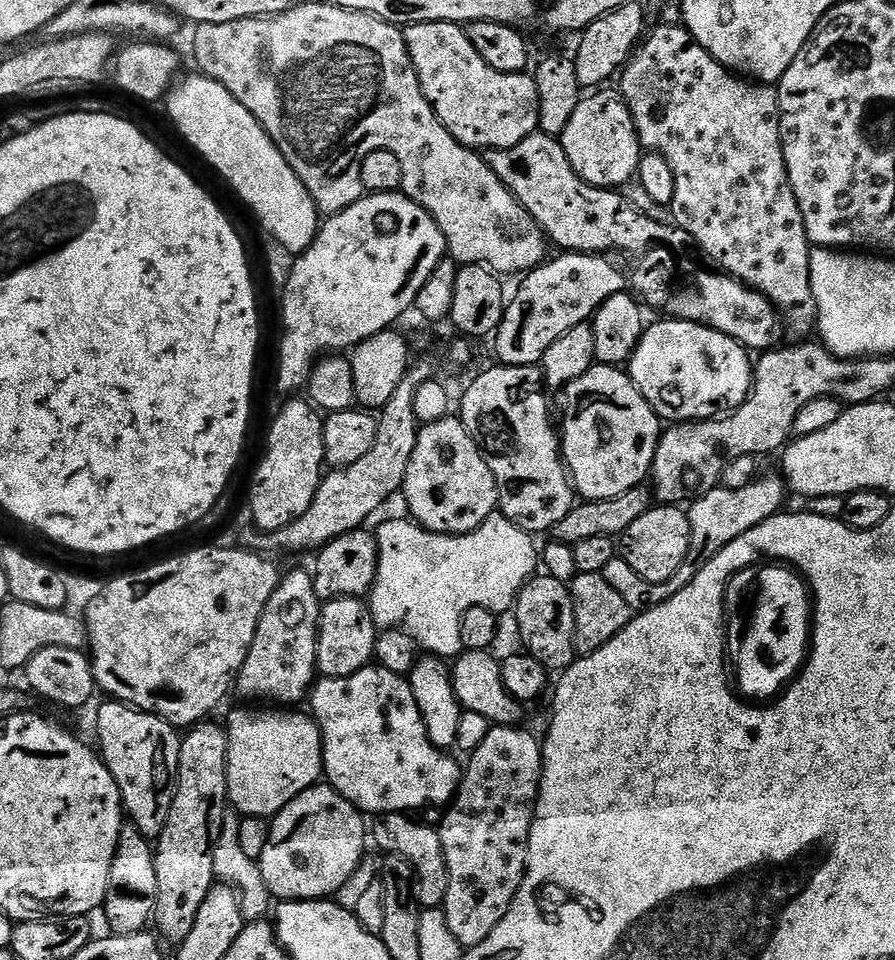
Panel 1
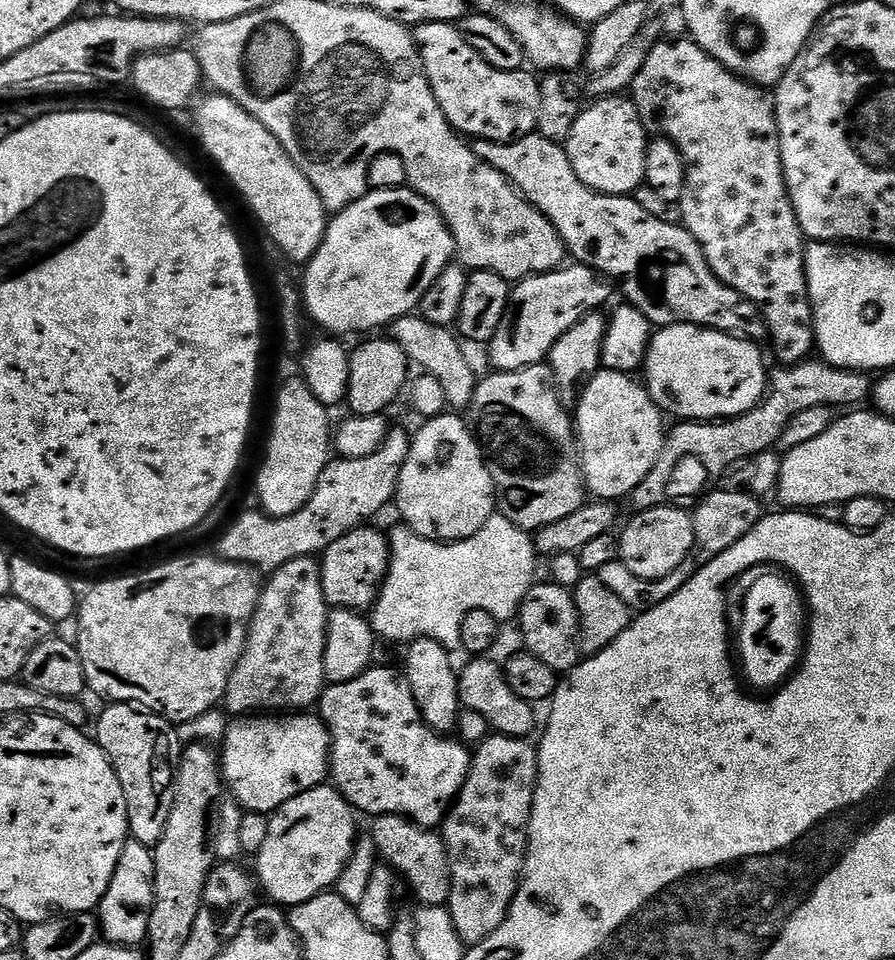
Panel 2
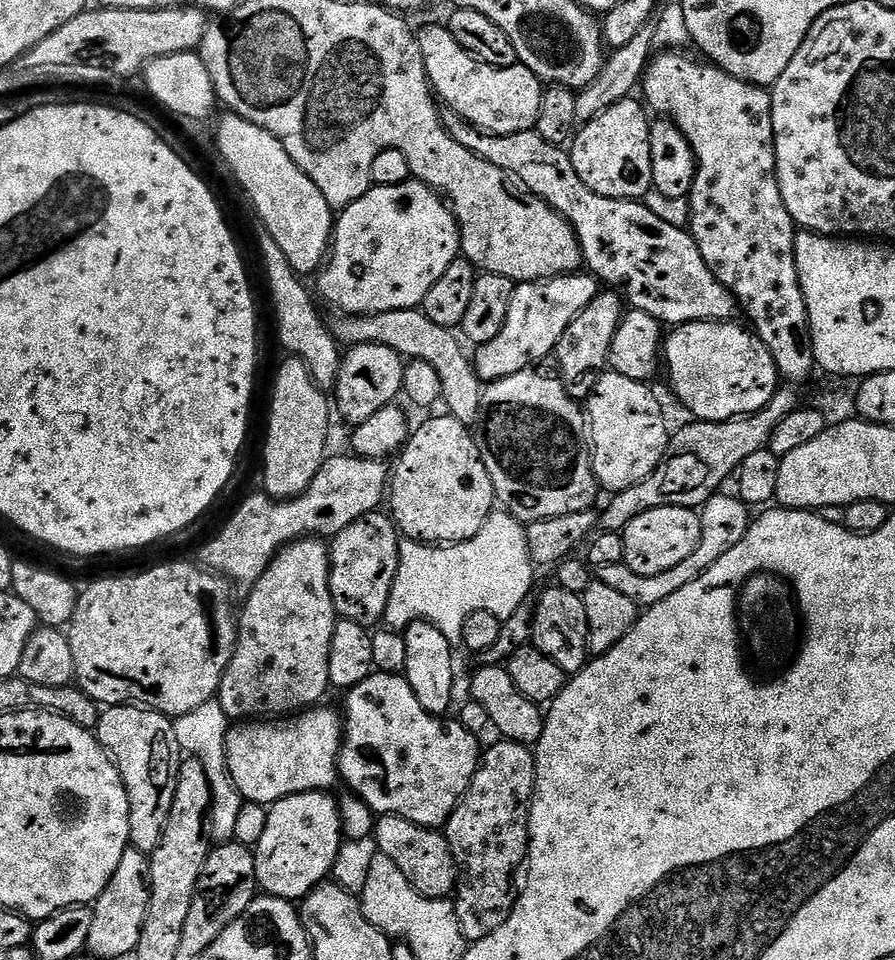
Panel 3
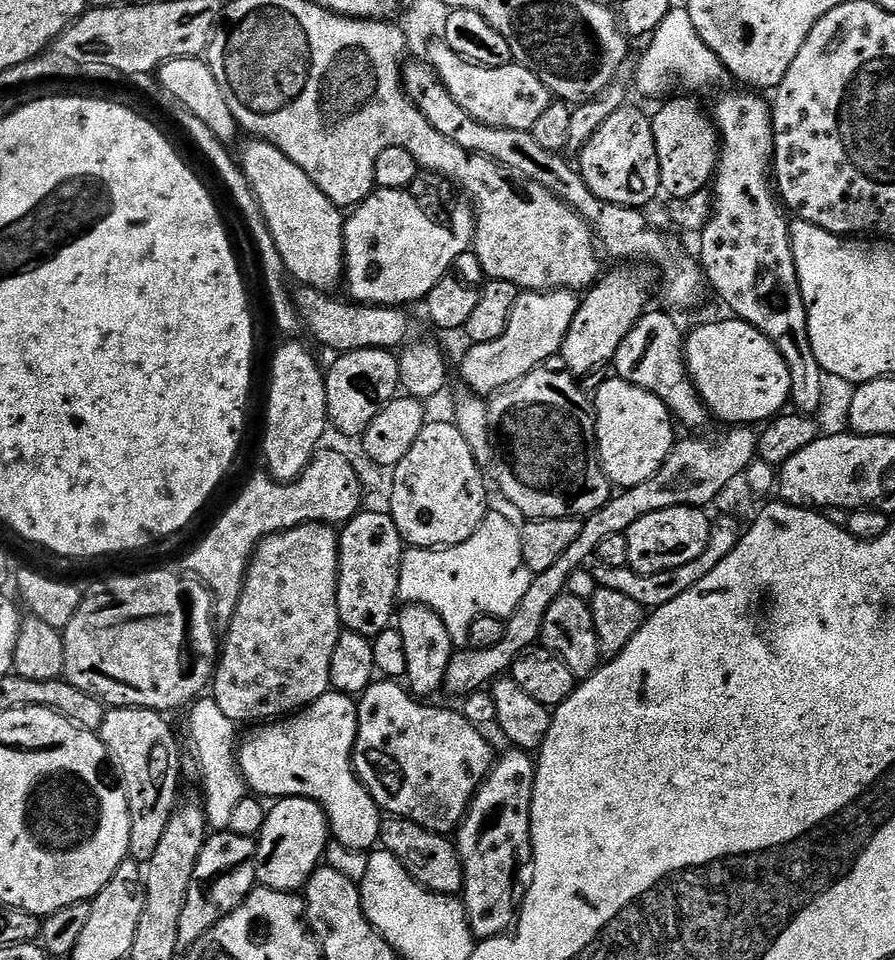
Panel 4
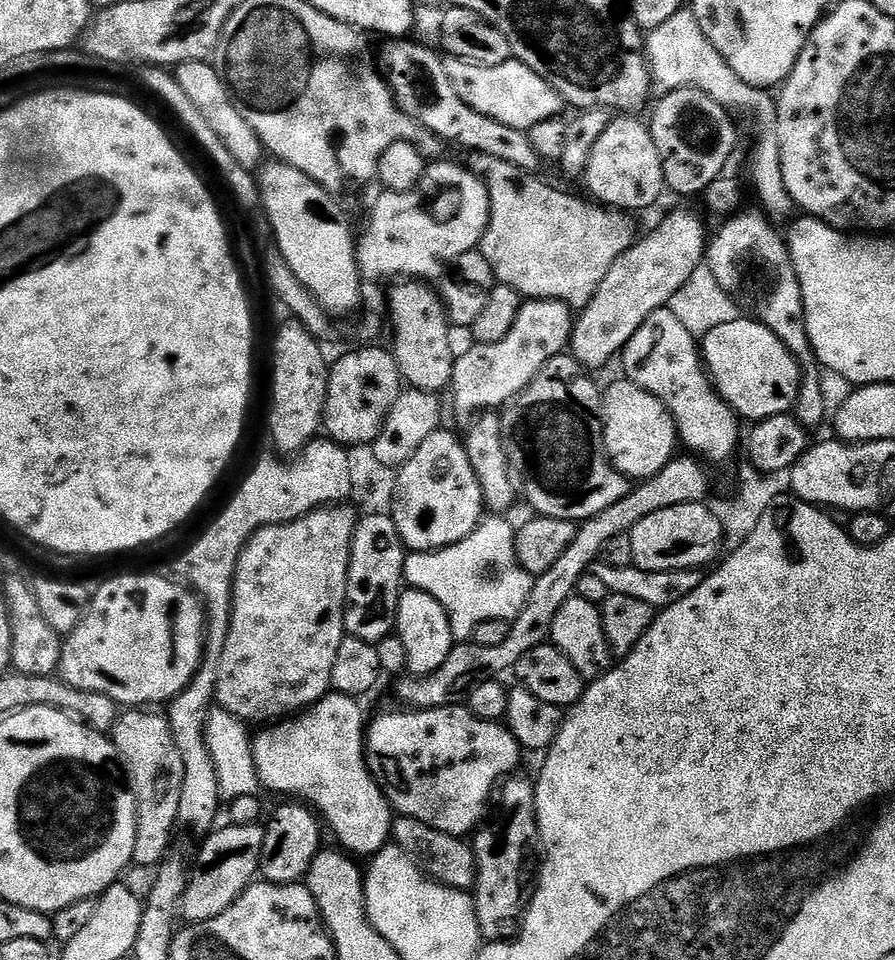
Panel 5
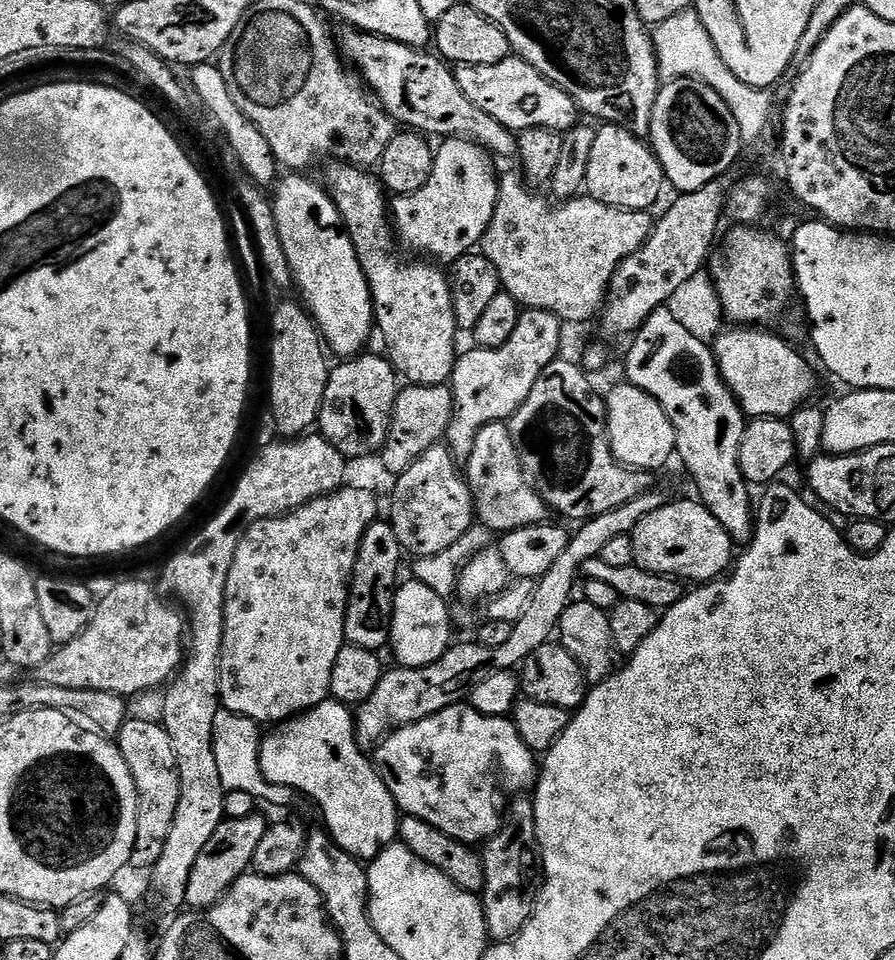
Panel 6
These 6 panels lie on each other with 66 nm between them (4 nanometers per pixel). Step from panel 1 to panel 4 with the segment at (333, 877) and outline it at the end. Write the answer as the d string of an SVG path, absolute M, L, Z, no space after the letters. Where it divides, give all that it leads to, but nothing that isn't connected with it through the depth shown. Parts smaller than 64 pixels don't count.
M285 796L275 801L276 805L268 808L268 817L256 840L256 878L263 887L270 890L299 893L308 880L321 867L324 851L330 845L328 819L322 806L313 800L301 796Z

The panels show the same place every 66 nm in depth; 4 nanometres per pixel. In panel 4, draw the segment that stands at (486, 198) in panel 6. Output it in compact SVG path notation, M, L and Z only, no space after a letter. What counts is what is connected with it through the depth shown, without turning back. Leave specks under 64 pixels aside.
M423 182L398 190L376 188L361 204L351 209L344 222L343 283L346 288L348 284L347 295L355 303L409 306L415 300L423 301L430 290L438 286L440 279L451 272L453 262L472 248L472 237L476 234L472 205L455 191L452 192Z

